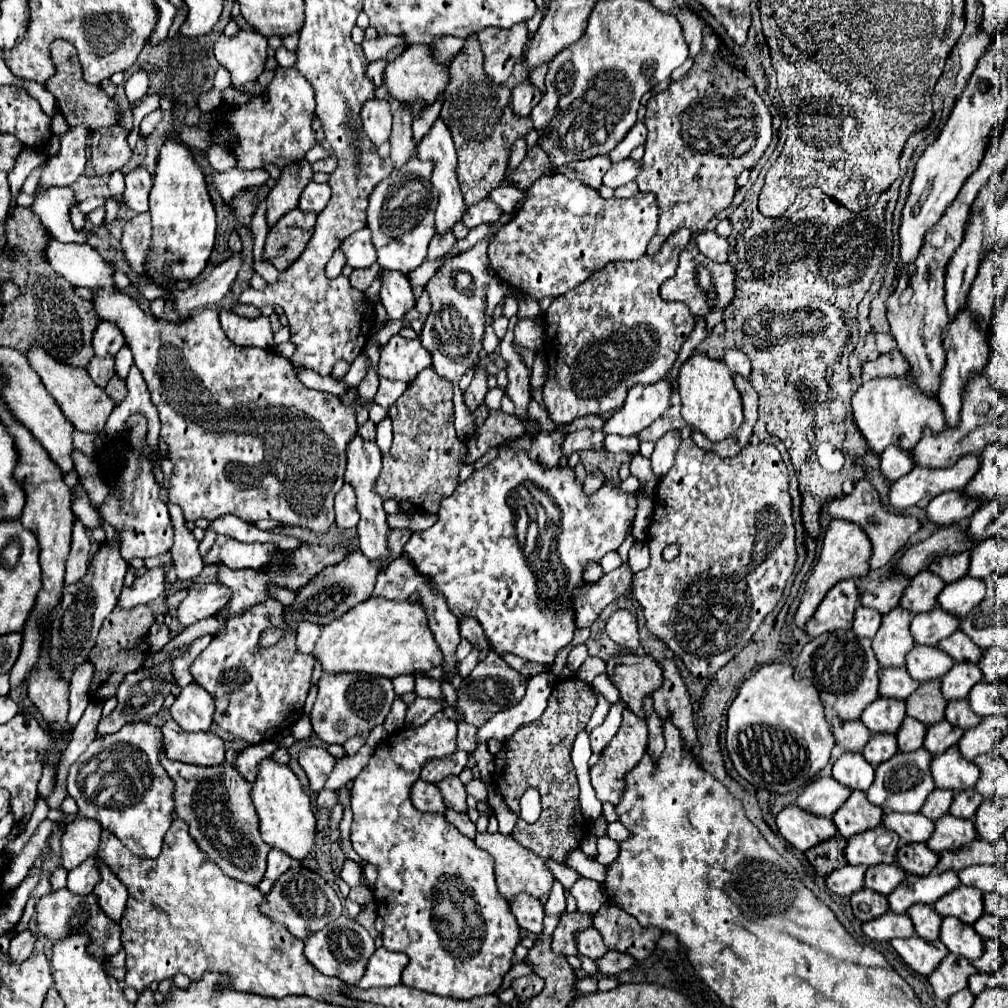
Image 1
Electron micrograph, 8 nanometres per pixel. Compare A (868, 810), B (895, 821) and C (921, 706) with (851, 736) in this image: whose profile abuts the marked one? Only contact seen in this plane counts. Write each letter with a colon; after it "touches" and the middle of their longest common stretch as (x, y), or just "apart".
A: apart
B: apart
C: apart

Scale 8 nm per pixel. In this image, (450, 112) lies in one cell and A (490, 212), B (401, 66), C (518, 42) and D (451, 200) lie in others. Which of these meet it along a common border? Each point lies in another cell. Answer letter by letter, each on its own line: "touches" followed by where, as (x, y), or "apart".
A: touches (477, 203)
B: touches (448, 78)
C: touches (481, 63)
D: touches (457, 159)

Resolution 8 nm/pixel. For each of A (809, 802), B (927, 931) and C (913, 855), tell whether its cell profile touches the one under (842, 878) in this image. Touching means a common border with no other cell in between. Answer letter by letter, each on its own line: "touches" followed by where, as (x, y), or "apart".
A: apart
B: apart
C: apart

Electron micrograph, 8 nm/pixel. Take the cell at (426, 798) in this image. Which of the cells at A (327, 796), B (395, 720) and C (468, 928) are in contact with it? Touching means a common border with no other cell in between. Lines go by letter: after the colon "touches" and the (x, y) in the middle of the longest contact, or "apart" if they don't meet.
A: apart
B: apart
C: touches (416, 807)

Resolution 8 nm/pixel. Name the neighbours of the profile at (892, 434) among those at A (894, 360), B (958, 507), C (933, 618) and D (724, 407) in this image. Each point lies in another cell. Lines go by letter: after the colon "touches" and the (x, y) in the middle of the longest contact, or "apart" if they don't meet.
A: touches (884, 377)
B: apart
C: apart
D: apart

